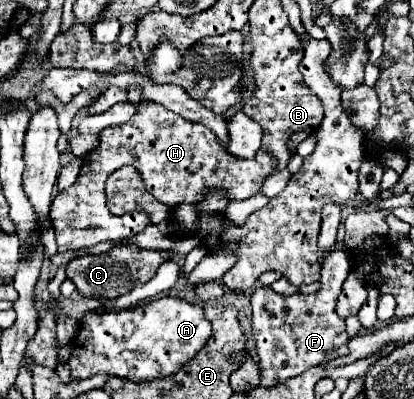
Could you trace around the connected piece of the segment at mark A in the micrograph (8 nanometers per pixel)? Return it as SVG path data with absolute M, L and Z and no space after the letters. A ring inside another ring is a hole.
M162 297L162 299L156 299L156 301L154 301L154 299L152 299L152 301L142 301L142 303L138 303L136 307L124 309L124 311L104 311L104 313L100 313L100 315L98 315L96 311L88 311L88 313L84 315L82 323L80 323L80 331L78 331L78 335L76 335L76 347L74 347L74 351L72 351L72 357L70 357L68 365L70 365L70 369L72 369L72 377L74 377L74 379L88 379L88 377L94 377L94 375L98 375L98 373L106 373L106 375L114 375L114 377L122 377L122 379L130 379L130 381L140 381L140 383L144 383L144 381L154 381L154 379L164 379L164 377L172 377L174 373L178 373L180 367L184 367L184 365L208 343L210 335L212 335L212 325L210 325L210 321L204 317L202 307L200 307L200 305L190 305L188 301L176 299L176 297Z

